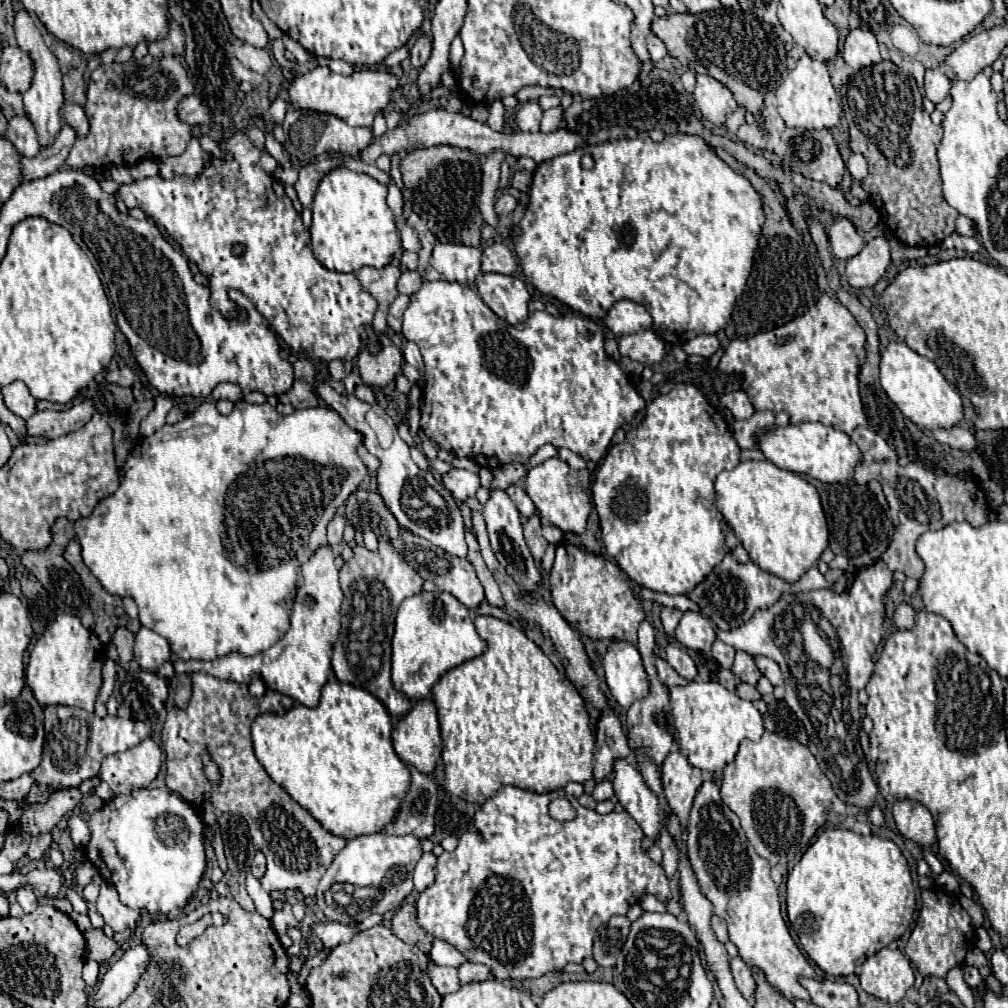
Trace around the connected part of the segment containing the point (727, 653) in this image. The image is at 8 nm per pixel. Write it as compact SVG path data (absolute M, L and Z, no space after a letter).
M716 638L714 648L712 648L712 654L714 654L714 658L720 662L722 668L732 668L732 664L734 664L734 654L736 654L736 650L734 650L732 646L728 646L728 644L724 644L722 640Z

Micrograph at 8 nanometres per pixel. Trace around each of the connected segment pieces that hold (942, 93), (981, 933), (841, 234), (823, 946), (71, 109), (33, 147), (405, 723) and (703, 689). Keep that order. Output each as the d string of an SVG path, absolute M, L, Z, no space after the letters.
M932 68L926 70L926 80L924 80L924 92L926 96L934 102L940 104L946 96L950 96L950 78L940 70L940 68Z
M979 927L976 929L976 947L985 955L988 955L992 949L992 941L985 928Z
M836 216L828 230L828 238L830 238L832 252L838 260L848 260L848 258L860 254L860 250L864 248L862 236L856 232L856 228L852 226L852 222L848 218Z
M826 828L818 838L816 842L804 852L802 860L792 868L790 876L788 876L788 896L786 896L786 902L788 902L788 918L790 918L790 924L794 928L794 932L798 934L798 940L800 944L804 946L804 950L808 952L808 956L830 976L848 976L848 974L854 974L856 966L862 964L866 958L870 958L872 954L876 954L878 950L886 948L890 942L898 940L906 928L912 924L914 920L914 910L916 910L916 894L914 894L914 882L912 882L912 876L910 876L910 868L908 868L908 862L906 858L902 856L900 848L888 840L888 838L880 838L880 836L862 836L862 834L856 834L852 830L842 830L842 828Z
M64 104L64 116L66 116L66 124L72 126L72 130L78 136L86 136L88 134L90 124L88 124L88 116L86 116L86 112L84 112L82 106Z
M14 116L8 120L8 140L14 144L18 154L26 158L34 158L42 150L36 130L26 116Z
M428 698L416 700L412 704L412 710L396 722L392 740L394 740L394 750L402 762L406 762L408 766L414 766L422 774L432 774L442 754L442 738L440 738L440 726L438 726L434 702Z
M696 682L686 686L676 686L670 690L670 710L682 754L688 762L704 772L720 772L738 754L738 746L744 738L758 742L764 734L762 714L752 702L738 698L734 692L726 690L718 682Z

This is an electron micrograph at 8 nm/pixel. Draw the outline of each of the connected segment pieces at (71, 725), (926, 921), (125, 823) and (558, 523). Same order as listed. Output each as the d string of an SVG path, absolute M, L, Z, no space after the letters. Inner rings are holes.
M46 706L44 708L44 750L42 762L30 772L36 784L50 786L52 790L78 788L84 780L98 776L100 764L106 756L124 752L150 736L150 728L144 722L122 720L114 716L98 718L96 714L86 714L86 710L74 710L68 706Z
M924 890L920 916L906 944L906 956L912 960L918 972L922 976L944 978L950 968L964 964L966 952L970 948L974 948L974 928L970 926L970 916L959 900L942 890Z
M140 788L130 796L114 796L110 802L96 814L86 814L84 820L92 830L92 840L86 846L86 854L90 862L98 868L98 872L118 888L120 900L134 910L148 910L150 914L162 912L168 914L176 908L184 908L190 898L196 894L198 884L206 870L206 854L204 854L204 836L202 836L202 820L198 814L180 798L178 794L166 788Z
M548 458L546 462L528 470L526 476L526 494L536 504L540 521L548 521L562 532L582 534L586 530L586 518L590 514L590 498L588 498L590 472L570 472L570 466L560 458Z

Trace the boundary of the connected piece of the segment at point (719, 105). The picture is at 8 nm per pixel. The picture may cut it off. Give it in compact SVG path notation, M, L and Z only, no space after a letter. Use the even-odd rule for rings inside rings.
M708 74L696 76L694 102L700 108L702 116L710 120L714 126L722 126L726 122L726 116L738 108L732 92Z

